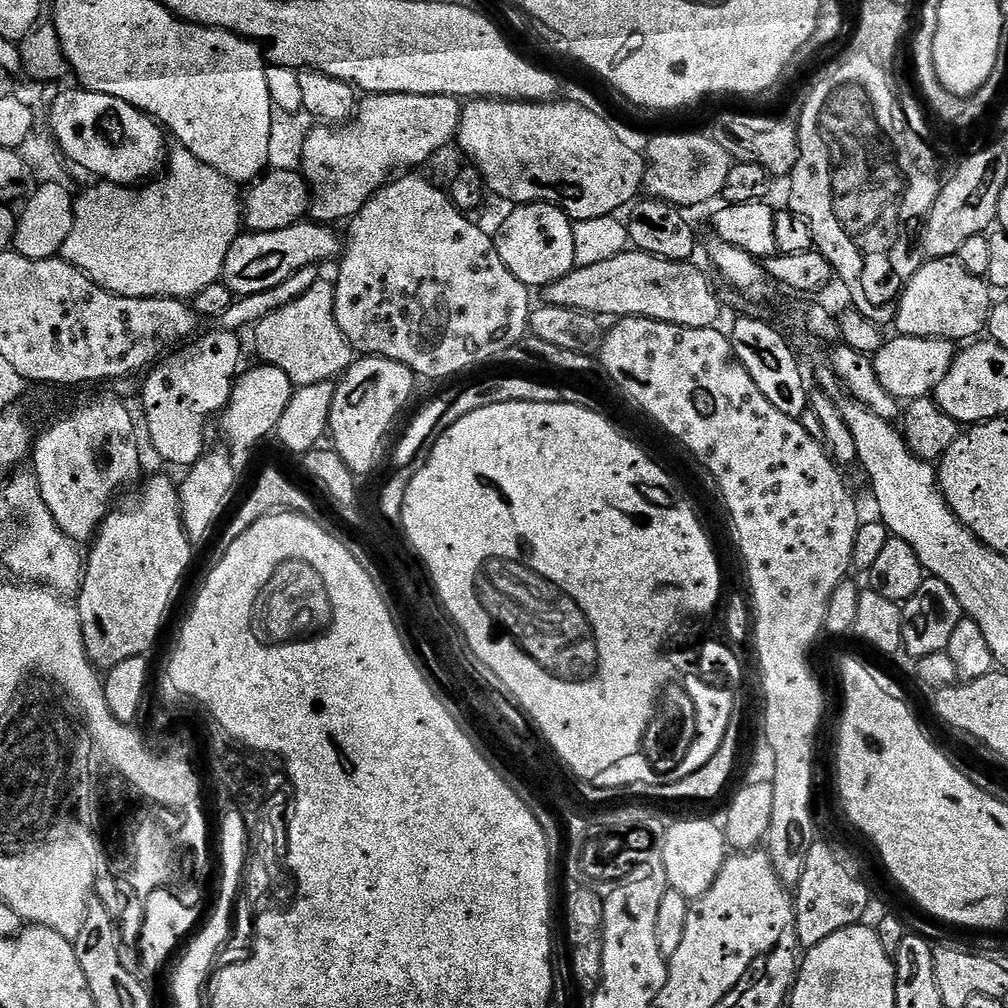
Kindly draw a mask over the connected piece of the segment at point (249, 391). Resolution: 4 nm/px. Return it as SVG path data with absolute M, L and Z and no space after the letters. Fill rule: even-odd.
M257 363L257 368L241 371L236 385L232 388L232 396L228 406L219 417L218 423L224 427L224 436L228 439L227 447L233 457L244 456L259 440L271 437L275 433L282 414L286 414L286 406L290 406L294 387L278 368L278 366Z

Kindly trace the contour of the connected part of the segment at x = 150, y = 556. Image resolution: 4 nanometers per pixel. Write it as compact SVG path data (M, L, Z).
M152 476L139 485L140 497L128 500L124 508L113 507L96 531L91 541L92 553L87 553L84 575L78 593L80 629L86 646L86 654L97 669L113 668L126 658L134 658L151 653L160 627L168 616L172 595L184 576L184 571L192 564L194 545L184 531L184 519L180 516L180 490L177 481L168 476Z

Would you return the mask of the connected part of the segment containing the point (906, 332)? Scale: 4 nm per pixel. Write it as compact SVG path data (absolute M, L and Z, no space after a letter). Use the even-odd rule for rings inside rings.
M956 256L925 259L919 270L907 277L904 291L900 293L895 331L902 336L971 341L988 327L988 315L994 303L991 294L989 285L981 277L970 274Z

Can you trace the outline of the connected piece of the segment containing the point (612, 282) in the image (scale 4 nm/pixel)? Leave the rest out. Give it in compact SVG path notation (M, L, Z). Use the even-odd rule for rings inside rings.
M626 250L614 258L606 258L606 262L573 268L566 278L558 278L558 282L543 289L542 300L601 318L645 316L687 328L710 328L720 316L720 300L711 282L694 265L683 260L663 260L649 252Z

